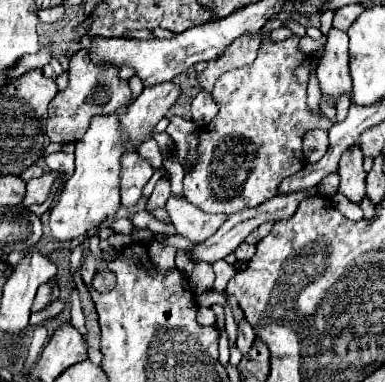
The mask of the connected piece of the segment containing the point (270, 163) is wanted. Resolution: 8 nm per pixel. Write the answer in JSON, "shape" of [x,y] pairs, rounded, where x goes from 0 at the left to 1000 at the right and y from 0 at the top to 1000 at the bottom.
{"shape":[[[699,89],[675,123],[670,152],[603,188],[587,188],[551,236],[551,257],[571,272],[566,304],[519,335],[519,424],[494,455],[478,461],[478,513],[525,545],[530,555],[577,555],[603,565],[639,545],[665,545],[681,529],[722,508],[722,487],[738,466],[790,440],[784,356],[816,335],[857,335],[862,319],[847,304],[816,298],[800,283],[795,230],[805,199],[805,147],[774,136],[774,94],[753,94],[738,110],[706,110]]]}

